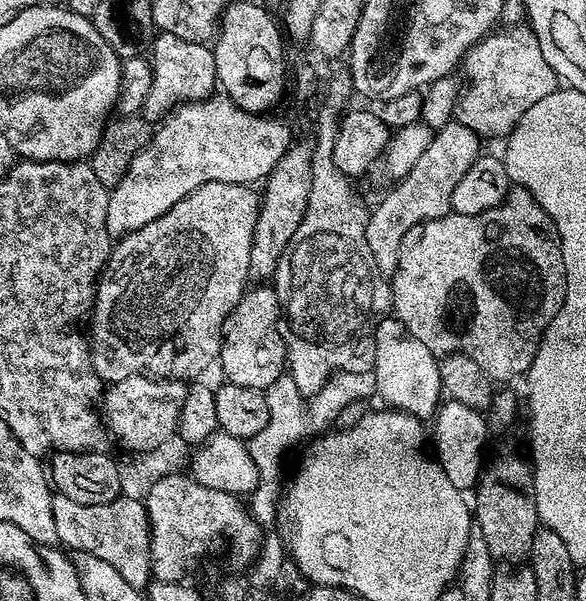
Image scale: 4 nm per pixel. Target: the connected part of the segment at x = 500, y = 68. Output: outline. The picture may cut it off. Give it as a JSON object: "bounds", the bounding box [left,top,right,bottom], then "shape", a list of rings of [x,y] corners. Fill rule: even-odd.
{"bounds":[454,25,558,140],"shape":[[[527,25],[496,29],[485,35],[464,54],[463,71],[466,82],[456,101],[454,119],[485,140],[503,140],[516,128],[530,105],[558,90],[554,69],[550,69],[542,45],[538,45],[538,37]]]}

